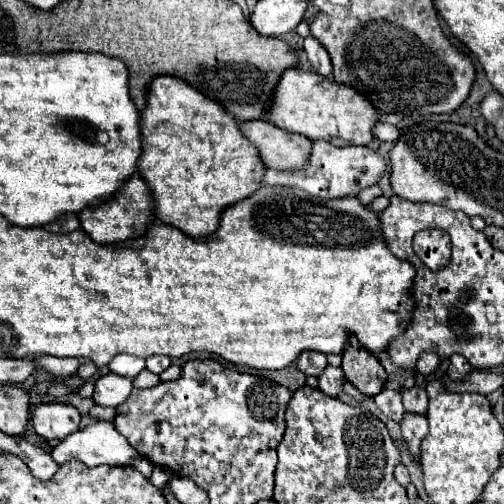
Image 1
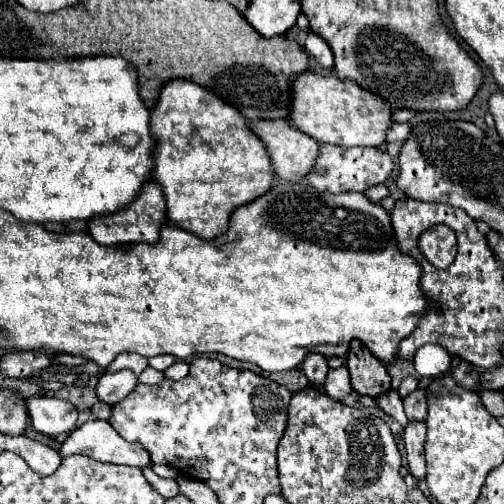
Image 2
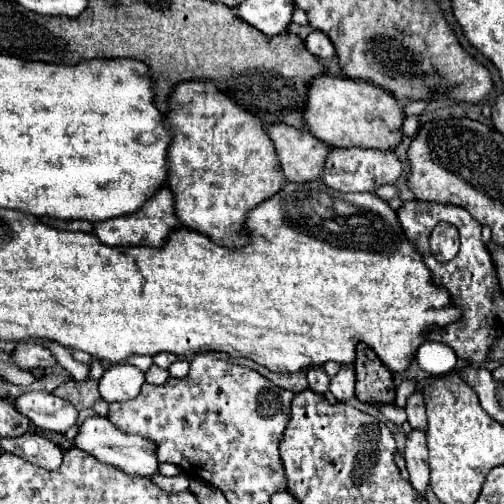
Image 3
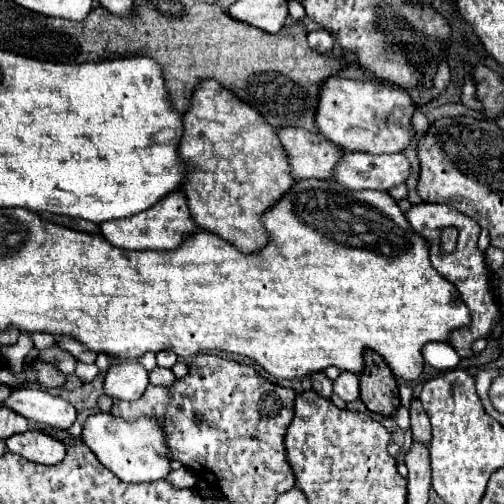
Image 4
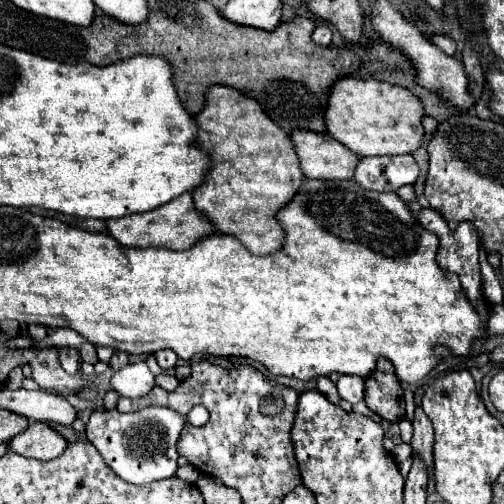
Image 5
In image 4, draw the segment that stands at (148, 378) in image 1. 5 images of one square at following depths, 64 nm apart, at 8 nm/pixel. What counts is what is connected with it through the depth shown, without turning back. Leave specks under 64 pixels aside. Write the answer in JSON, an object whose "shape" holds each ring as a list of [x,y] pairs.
{"shape":[[[156,366],[156,368],[150,372],[150,384],[154,384],[154,386],[170,386],[172,382],[174,382],[174,374],[172,374],[172,370],[168,370],[168,368]]]}

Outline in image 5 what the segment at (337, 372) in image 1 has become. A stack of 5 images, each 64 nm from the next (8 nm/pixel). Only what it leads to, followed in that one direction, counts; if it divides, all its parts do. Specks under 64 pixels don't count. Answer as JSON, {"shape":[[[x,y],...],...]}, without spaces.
{"shape":[[[340,376],[340,380],[336,382],[336,388],[338,388],[338,394],[350,404],[356,404],[364,398],[364,378]]]}

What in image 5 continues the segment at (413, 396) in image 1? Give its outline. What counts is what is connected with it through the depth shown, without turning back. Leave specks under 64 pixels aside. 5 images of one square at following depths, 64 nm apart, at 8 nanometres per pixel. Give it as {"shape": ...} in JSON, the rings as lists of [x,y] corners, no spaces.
{"shape":[[[416,406],[414,412],[414,420],[412,420],[412,428],[414,428],[414,436],[412,436],[412,452],[422,456],[428,470],[430,470],[430,480],[428,480],[428,494],[434,492],[434,478],[432,478],[432,444],[434,444],[434,430],[432,424],[428,420],[428,416],[424,414],[424,410],[420,406]]]}

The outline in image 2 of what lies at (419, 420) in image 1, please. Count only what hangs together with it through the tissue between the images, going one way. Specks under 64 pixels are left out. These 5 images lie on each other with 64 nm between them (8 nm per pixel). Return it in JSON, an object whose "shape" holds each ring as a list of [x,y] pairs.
{"shape":[[[410,420],[404,428],[404,444],[408,468],[414,478],[422,480],[426,476],[426,460],[424,460],[424,442],[426,442],[426,424],[418,420]]]}

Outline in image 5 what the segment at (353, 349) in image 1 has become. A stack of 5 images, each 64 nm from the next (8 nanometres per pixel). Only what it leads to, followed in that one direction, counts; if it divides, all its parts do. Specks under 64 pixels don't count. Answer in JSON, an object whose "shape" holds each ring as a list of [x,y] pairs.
{"shape":[[[378,360],[374,372],[364,380],[364,402],[384,420],[398,422],[404,416],[404,392],[388,360]]]}

